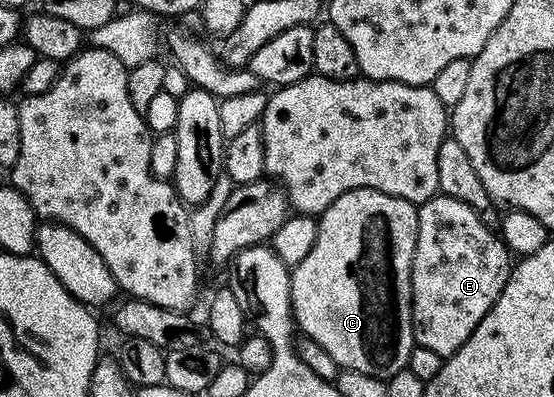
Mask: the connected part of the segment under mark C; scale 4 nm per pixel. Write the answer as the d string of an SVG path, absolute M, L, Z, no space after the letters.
M360 188L344 192L344 196L337 198L327 210L323 210L317 219L318 235L304 260L290 275L290 309L294 311L294 320L299 331L302 330L335 362L335 367L344 370L355 370L371 374L377 378L388 380L396 372L407 369L411 365L410 353L416 350L414 340L414 313L410 307L410 269L416 248L418 235L418 206L413 202L385 194L379 190Z

